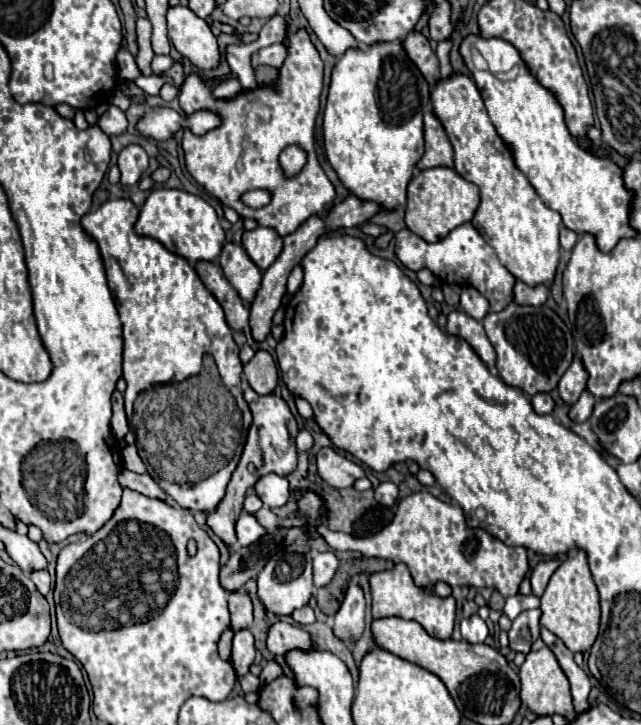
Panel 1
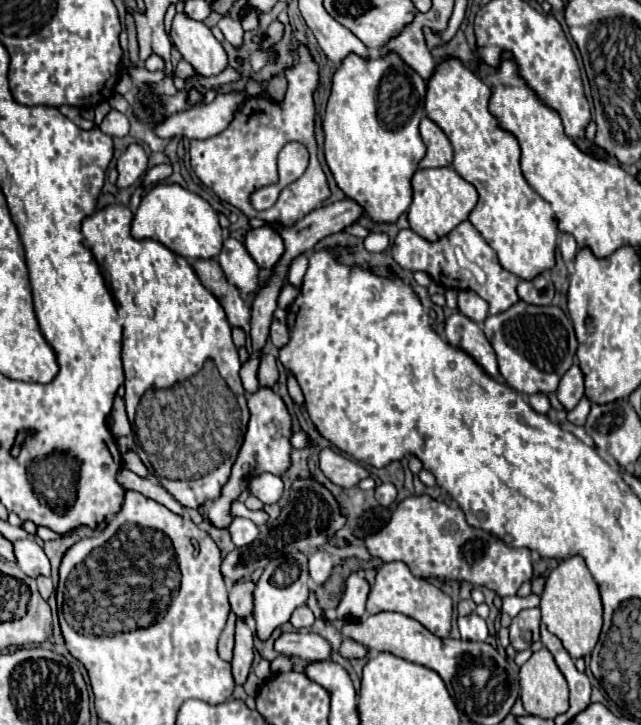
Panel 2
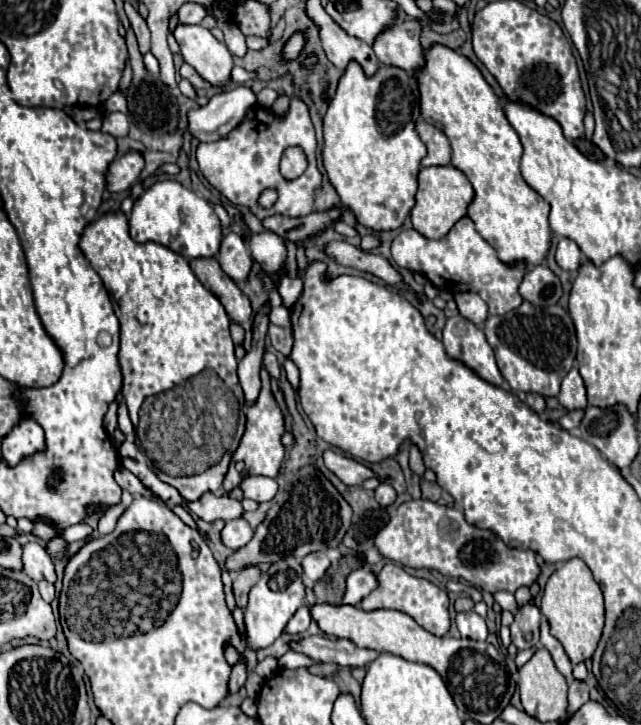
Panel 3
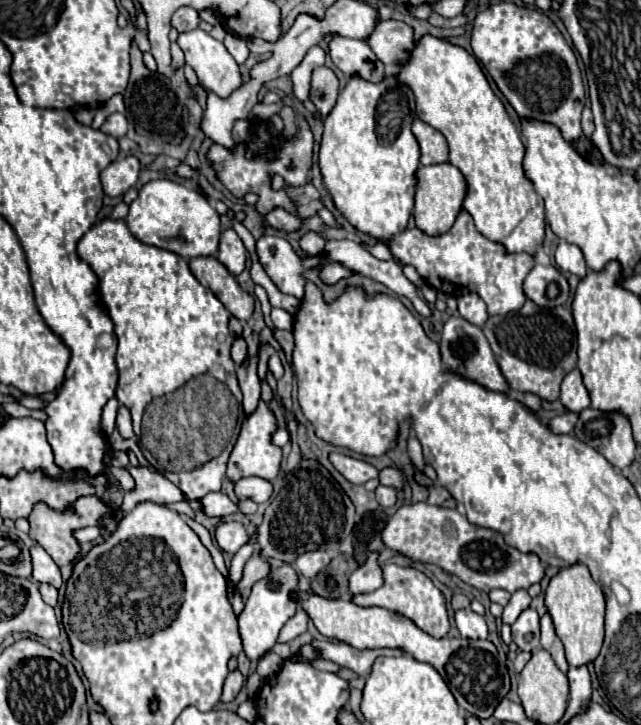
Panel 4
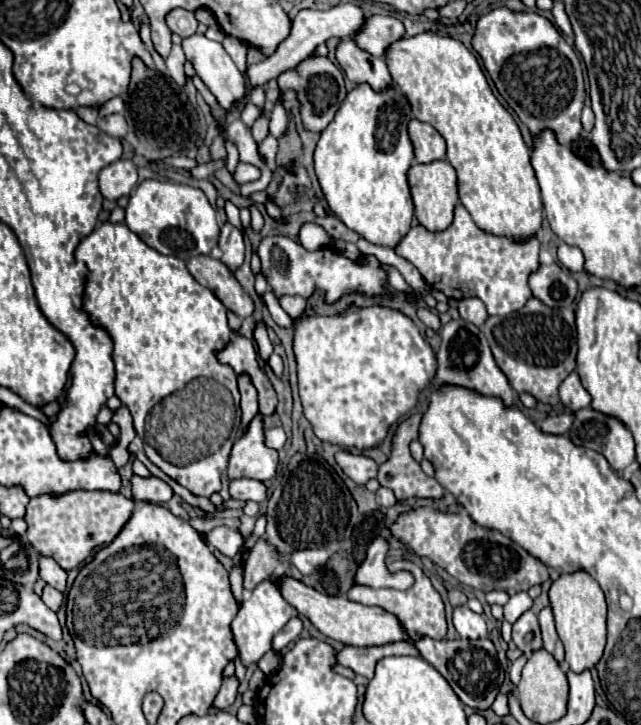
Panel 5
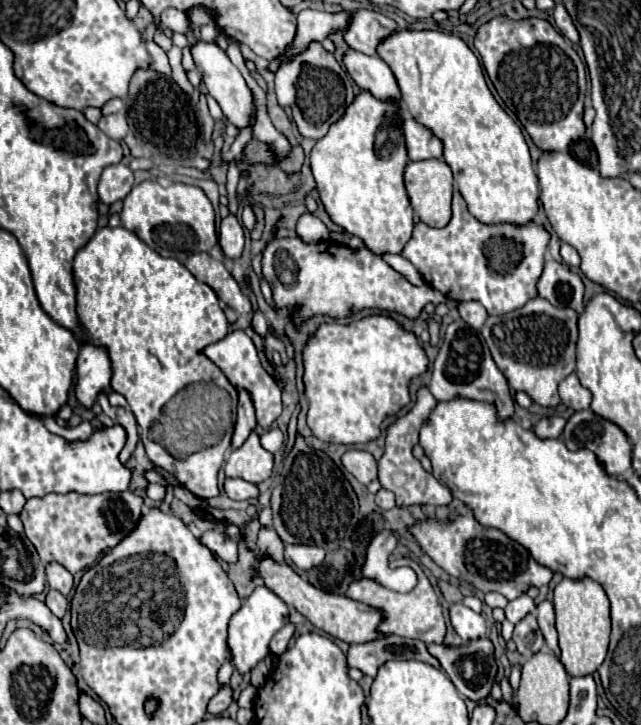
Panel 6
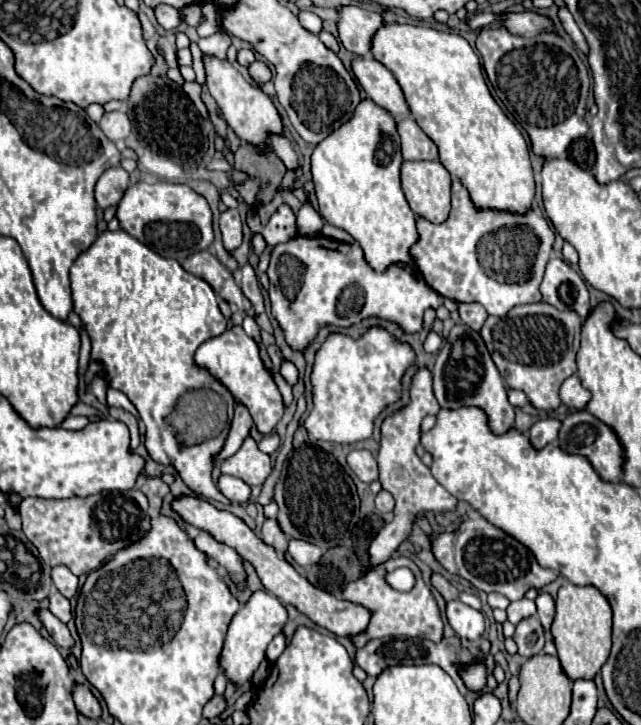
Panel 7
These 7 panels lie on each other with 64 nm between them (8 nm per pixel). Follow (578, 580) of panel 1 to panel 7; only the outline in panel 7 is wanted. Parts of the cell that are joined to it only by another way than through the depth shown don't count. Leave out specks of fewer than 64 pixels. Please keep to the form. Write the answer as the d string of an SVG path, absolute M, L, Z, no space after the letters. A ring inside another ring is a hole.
M566 582L560 586L556 596L556 618L552 624L554 644L558 658L570 680L592 680L610 654L610 632L612 632L612 610L608 600L596 586L574 586Z

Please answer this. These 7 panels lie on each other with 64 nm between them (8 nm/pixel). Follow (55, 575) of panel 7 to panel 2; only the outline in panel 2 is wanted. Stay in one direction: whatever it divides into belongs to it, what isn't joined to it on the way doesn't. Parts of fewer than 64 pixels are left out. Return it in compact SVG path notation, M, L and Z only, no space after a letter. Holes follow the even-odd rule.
M24 538L24 540L16 540L12 542L14 546L14 554L16 554L16 562L20 566L20 570L30 576L30 578L36 578L36 576L50 576L50 562L48 562L48 556L44 554L42 546L32 540L32 538Z

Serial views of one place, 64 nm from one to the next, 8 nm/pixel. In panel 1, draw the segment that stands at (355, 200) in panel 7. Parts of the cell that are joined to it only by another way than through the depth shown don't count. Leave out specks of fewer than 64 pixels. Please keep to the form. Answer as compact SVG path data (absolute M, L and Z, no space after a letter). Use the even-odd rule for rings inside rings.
M402 38L398 40L392 40L392 42L376 42L376 46L358 46L358 48L352 48L352 50L346 50L334 64L332 68L332 78L330 78L330 88L328 88L328 102L326 102L326 108L324 108L324 148L326 148L326 156L328 156L328 162L332 164L332 168L336 170L338 178L342 180L342 184L354 192L358 198L362 200L374 200L378 204L382 204L382 208L386 210L392 210L396 208L398 204L406 204L406 188L408 188L408 182L414 174L414 166L416 162L422 158L424 154L424 124L422 124L422 116L424 112L430 108L430 86L428 82L424 80L424 76L420 74L420 70L416 68L416 64L408 58L406 50L402 48Z

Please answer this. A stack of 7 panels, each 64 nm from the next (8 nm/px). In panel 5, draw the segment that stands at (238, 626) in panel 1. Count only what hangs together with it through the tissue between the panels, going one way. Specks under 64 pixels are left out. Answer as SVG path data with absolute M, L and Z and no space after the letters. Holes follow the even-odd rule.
M260 538L246 560L244 590L252 590L258 582L270 578L278 570L280 570L280 560L276 560L276 550L264 538Z

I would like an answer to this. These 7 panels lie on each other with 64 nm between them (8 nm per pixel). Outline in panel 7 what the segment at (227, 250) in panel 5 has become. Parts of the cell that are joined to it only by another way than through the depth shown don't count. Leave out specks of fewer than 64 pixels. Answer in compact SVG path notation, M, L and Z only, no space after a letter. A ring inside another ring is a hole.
M230 208L222 212L220 216L220 232L222 232L222 242L228 252L234 252L242 244L242 220L236 208Z

